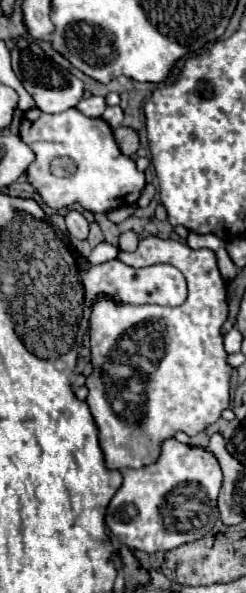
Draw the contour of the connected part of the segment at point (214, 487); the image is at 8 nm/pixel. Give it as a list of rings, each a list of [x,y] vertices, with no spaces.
[[[166,438],[156,462],[122,470],[124,482],[106,508],[108,530],[126,546],[142,552],[162,552],[200,540],[216,522],[216,498],[222,486],[222,470],[216,456],[204,448]]]

